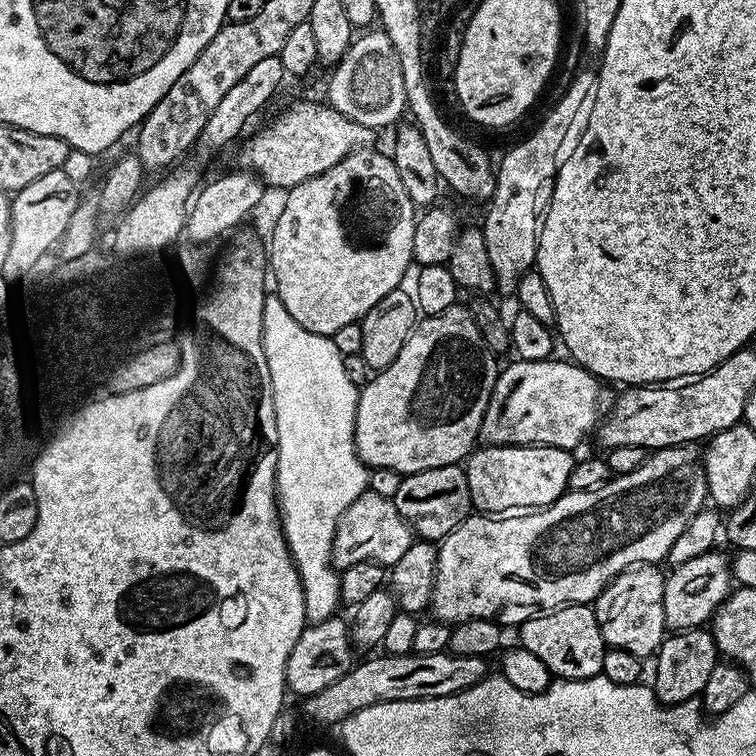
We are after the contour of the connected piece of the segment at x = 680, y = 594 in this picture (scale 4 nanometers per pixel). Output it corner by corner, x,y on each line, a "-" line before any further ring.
720,550
698,554
698,558
675,565
671,571
665,575
662,594
662,614
666,614
664,627
668,630
685,632
688,628
707,625
734,588
729,557
723,556

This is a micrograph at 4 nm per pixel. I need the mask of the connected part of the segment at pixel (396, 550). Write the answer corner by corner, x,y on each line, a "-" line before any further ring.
365,490
360,497
340,515
336,523
336,533
332,543
332,562
337,569
354,566
354,562
373,560
385,566
391,566
410,550
414,543
412,528
398,514
395,499
387,500
382,494

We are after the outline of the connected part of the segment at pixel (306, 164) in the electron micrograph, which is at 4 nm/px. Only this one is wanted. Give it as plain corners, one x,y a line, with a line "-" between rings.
300,100
280,113
274,123
256,133
254,138
243,146
239,165
247,171
255,172
265,185
270,184
274,188
287,190
304,182
306,178
316,177
336,166
349,153
375,145
376,136
378,136
377,129
354,122
327,103

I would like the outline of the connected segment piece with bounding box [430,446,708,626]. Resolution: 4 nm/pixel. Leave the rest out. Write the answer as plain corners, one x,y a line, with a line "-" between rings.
677,446
674,448
657,448
651,454
648,454
645,460
642,462
637,469
632,470
629,473
622,473
620,475
613,475
612,479
608,480
601,488
595,488
594,490
582,490
581,492
567,491
563,496
559,496
553,504
548,504
545,508
538,508
535,510
525,511
523,514
470,514
459,526
449,534
445,536
443,540
439,541
438,551
436,554
436,585
432,591
432,603
430,605
431,611
433,612
435,619
443,620
446,624
453,626
462,623
464,620
470,619
486,619
496,621
501,626
507,626
507,624
513,624
513,626
519,626
524,621
529,620
532,616
539,616
546,612
551,612
553,608
562,608
566,604
587,604
591,605
598,598
598,594
602,594
602,590
606,590
606,586
611,582
618,574
622,574
627,568
633,567
638,564
655,564
659,565
661,561
665,559
670,550
670,546
674,546
674,542
678,542
678,534
682,534
682,530
686,530
686,526
690,522
690,518
694,514
698,514
700,509
705,507
706,501
708,500
708,483
704,477
704,466
699,455
696,456
691,452
691,447
688,446

